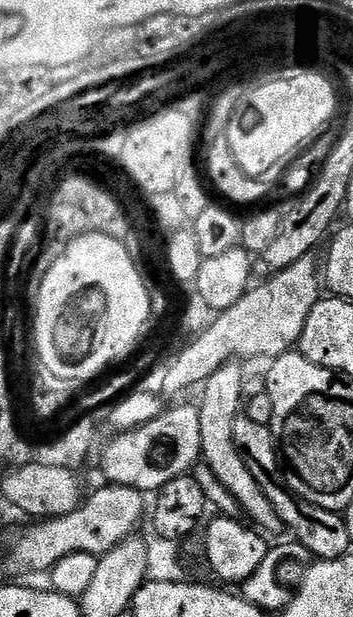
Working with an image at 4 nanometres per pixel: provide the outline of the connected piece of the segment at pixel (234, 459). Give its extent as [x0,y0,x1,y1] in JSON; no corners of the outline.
[197,362,285,538]

